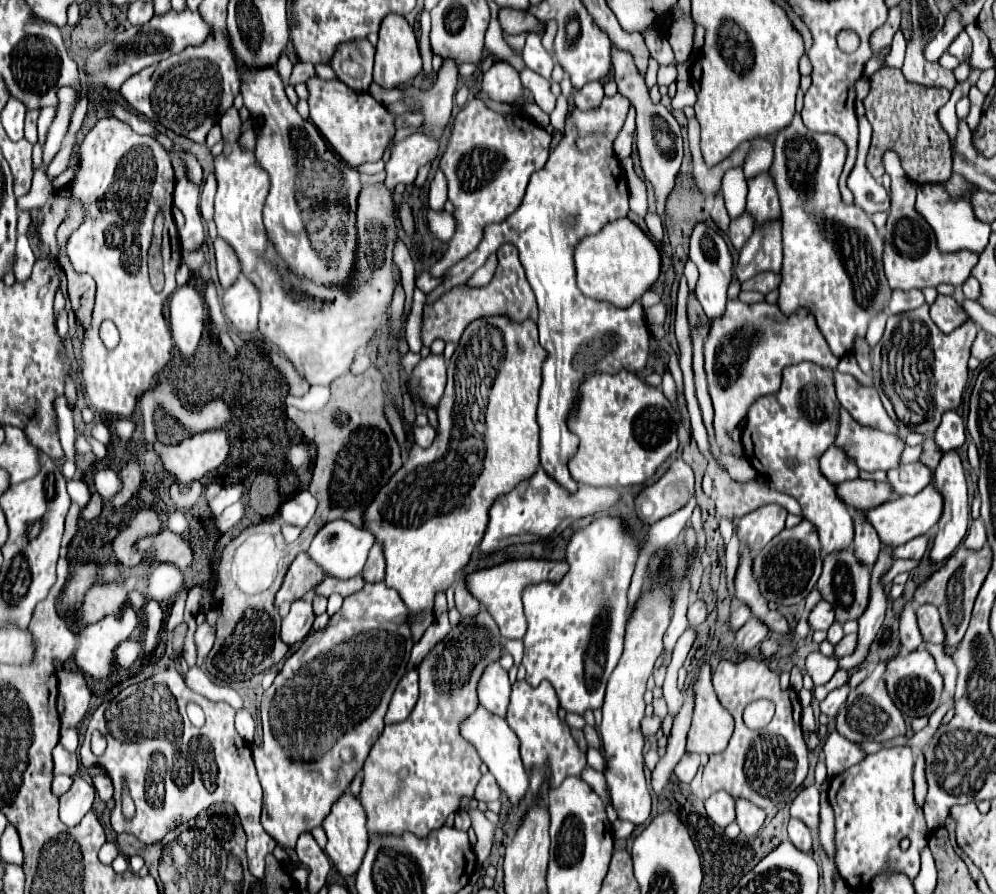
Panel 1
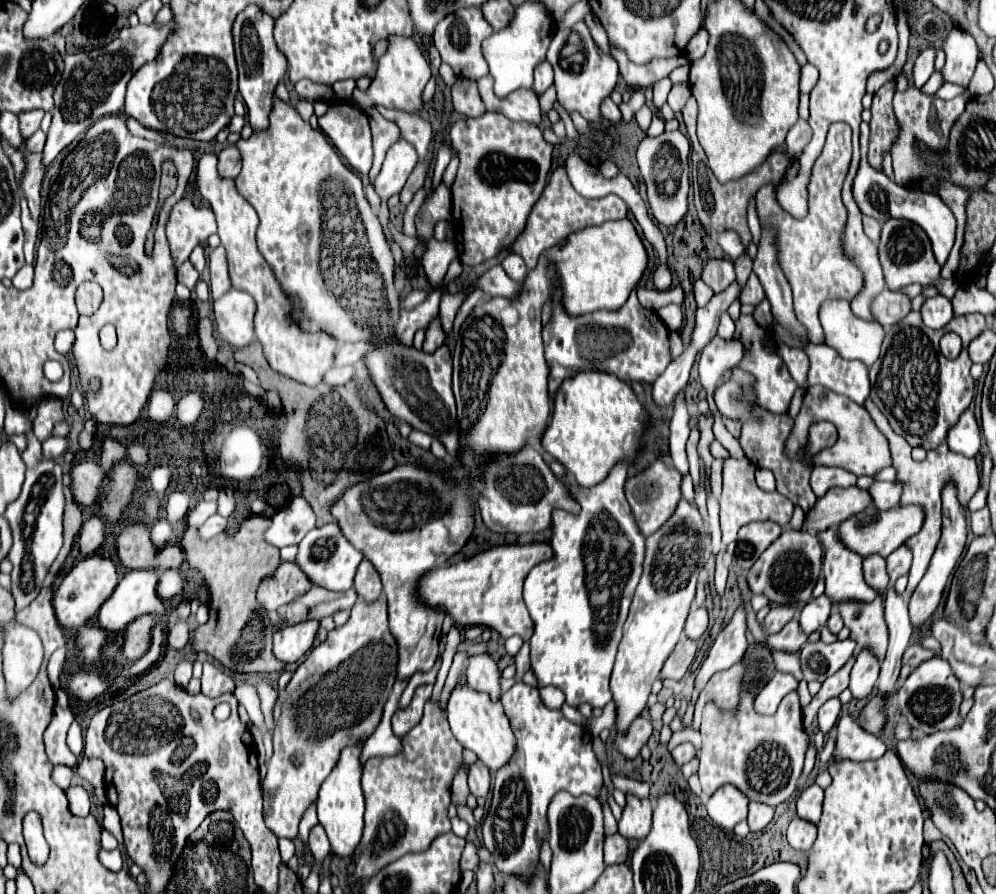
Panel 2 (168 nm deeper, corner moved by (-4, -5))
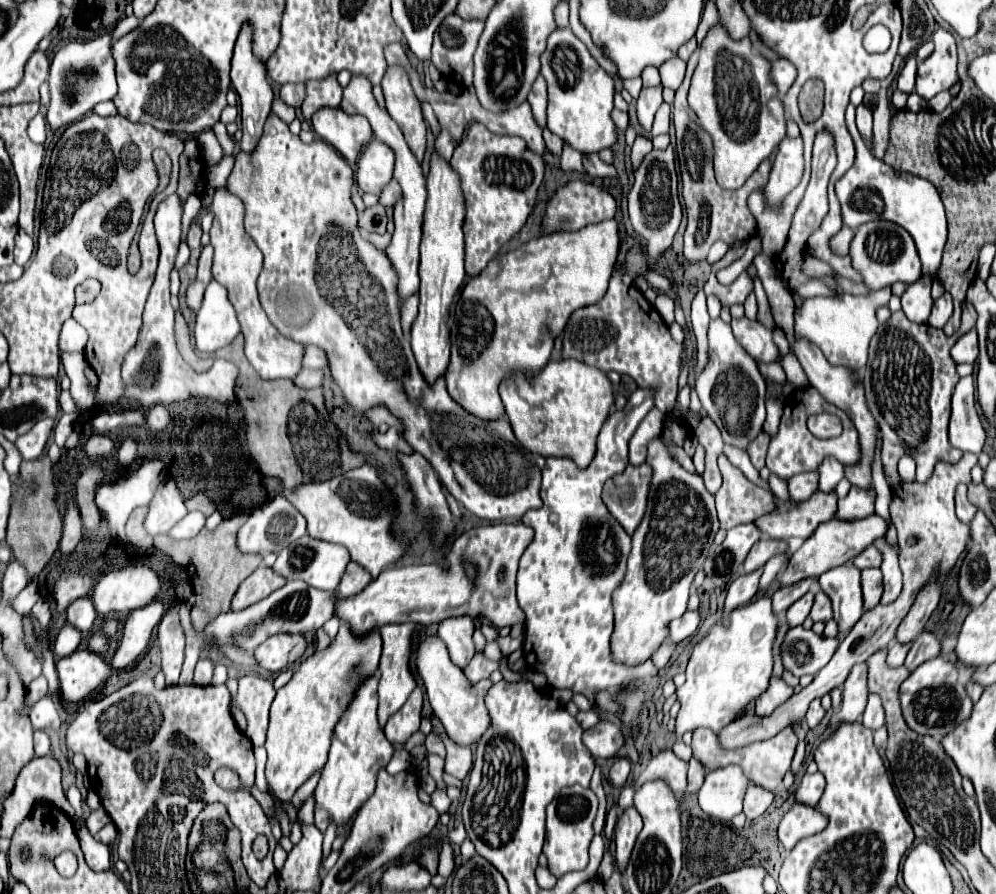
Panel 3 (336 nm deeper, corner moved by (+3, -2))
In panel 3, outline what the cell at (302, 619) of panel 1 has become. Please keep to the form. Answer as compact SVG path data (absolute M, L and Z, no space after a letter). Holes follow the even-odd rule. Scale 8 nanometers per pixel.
M274 635L256 647L254 657L260 667L280 673L288 665L296 663L306 649L306 641L302 635Z

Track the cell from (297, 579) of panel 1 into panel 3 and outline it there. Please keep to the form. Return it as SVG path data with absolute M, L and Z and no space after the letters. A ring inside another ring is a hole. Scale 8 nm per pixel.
M258 567L250 577L244 579L244 583L234 593L230 609L232 611L246 609L246 607L254 605L256 601L264 599L266 595L270 595L274 589L282 587L282 583L286 583L286 579L282 579L280 575L274 575L272 569Z

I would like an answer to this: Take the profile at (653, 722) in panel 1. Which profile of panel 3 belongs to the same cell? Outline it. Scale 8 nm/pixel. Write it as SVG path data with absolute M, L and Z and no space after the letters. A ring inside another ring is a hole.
M598 721L594 727L584 731L582 743L588 747L588 751L594 757L610 759L624 745L624 739L622 739L622 731L618 725L610 721Z

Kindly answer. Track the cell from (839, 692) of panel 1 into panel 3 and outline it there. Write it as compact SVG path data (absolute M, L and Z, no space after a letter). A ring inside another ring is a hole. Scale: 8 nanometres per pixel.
M814 699L814 701L810 703L808 711L806 711L806 723L808 723L808 727L814 729L814 727L822 721L822 717L824 717L824 709L822 709L822 705L820 705L820 699Z

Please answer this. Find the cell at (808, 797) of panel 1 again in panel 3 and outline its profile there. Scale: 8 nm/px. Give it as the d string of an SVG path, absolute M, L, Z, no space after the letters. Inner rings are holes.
M820 771L816 773L806 773L796 789L796 801L802 801L802 803L810 803L810 805L816 805L824 793L824 775Z

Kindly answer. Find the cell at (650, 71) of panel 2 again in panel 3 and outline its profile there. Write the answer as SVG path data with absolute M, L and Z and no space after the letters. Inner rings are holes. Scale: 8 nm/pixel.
M648 67L644 73L642 73L642 81L644 81L644 87L656 87L660 85L660 73L656 67Z

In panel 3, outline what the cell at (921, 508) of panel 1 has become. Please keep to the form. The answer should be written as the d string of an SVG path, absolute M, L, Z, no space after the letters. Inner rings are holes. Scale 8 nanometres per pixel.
M870 515L870 517L858 519L854 523L842 523L838 519L820 523L818 529L814 531L814 535L808 537L796 553L792 553L788 567L784 571L784 585L798 583L798 579L806 579L806 577L820 577L824 571L832 569L832 565L842 565L842 563L854 559L854 555L858 555L858 551L864 551L868 545L874 543L874 539L882 537L884 533L886 533L886 521L878 515Z

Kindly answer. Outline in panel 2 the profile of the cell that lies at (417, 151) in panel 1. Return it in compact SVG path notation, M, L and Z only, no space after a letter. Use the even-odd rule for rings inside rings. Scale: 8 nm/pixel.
M399 138L387 150L387 158L375 180L375 190L381 196L381 200L389 200L393 194L399 194L403 190L405 180L417 166L417 162L417 150L405 138Z

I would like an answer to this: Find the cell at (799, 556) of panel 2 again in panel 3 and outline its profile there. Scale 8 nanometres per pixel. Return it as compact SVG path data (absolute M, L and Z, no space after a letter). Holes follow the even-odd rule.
M760 539L758 543L754 543L754 547L750 549L746 561L744 561L744 571L754 571L754 569L760 569L764 567L764 563L782 553L782 551L788 551L788 543L786 541L774 541L774 539Z

